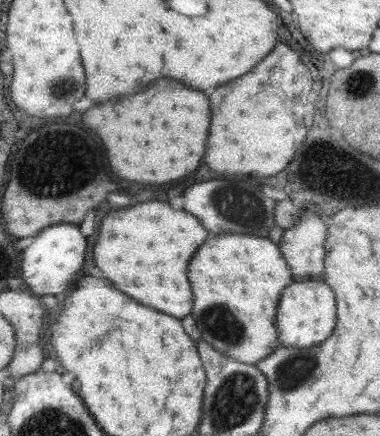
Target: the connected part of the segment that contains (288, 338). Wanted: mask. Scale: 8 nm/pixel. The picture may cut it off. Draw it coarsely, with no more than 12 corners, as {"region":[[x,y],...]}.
{"region":[[304,281],[280,291],[278,345],[306,349],[331,335],[334,292]]}

